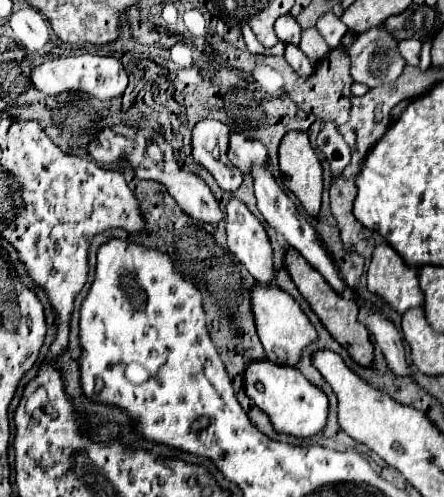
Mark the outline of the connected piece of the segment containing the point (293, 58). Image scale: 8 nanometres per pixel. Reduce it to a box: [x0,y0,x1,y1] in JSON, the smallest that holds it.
[285,46,313,78]

